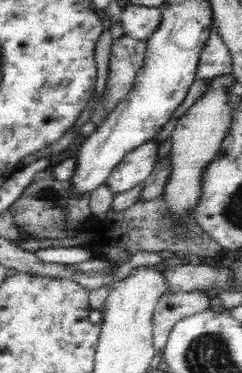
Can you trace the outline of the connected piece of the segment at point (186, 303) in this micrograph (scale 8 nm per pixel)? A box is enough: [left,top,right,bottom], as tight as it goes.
[153,292,210,354]

